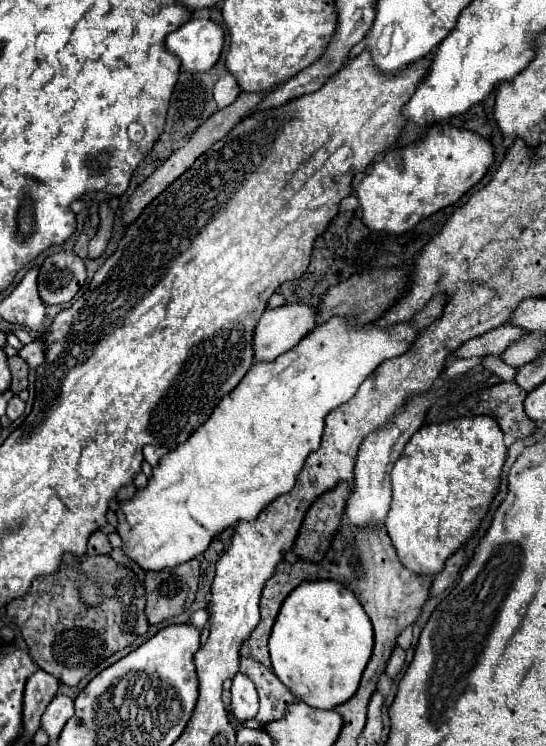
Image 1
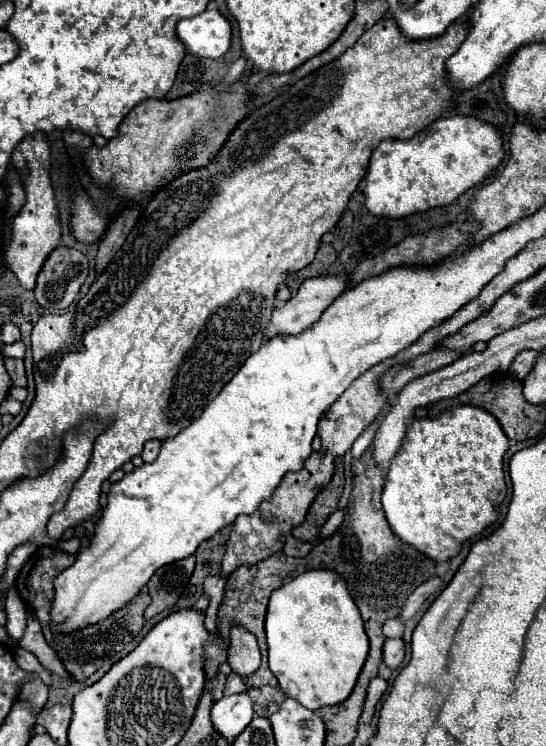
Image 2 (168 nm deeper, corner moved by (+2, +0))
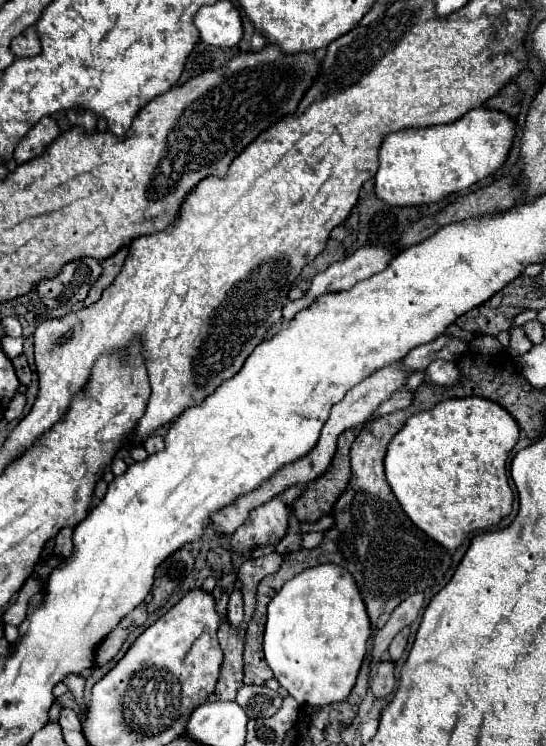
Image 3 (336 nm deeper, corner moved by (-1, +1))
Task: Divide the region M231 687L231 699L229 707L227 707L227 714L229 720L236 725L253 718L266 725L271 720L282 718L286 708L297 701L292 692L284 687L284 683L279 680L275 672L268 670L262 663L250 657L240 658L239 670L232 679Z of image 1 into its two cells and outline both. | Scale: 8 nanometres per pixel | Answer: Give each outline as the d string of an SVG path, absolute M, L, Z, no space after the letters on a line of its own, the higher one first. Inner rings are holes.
M241 657L238 673L248 677L259 695L259 709L256 721L263 725L284 716L290 704L297 701L276 673L268 670L262 663L250 657Z
M237 673L231 687L231 699L227 707L229 720L238 725L255 718L259 709L259 695L254 684L242 673Z

